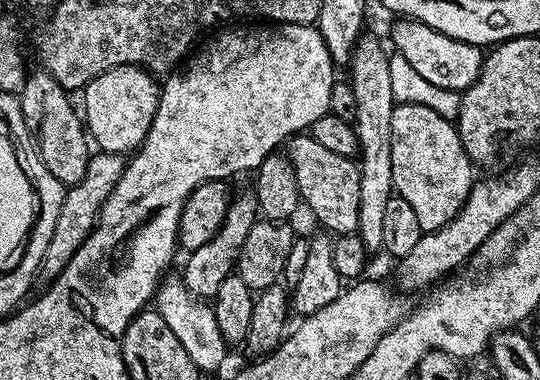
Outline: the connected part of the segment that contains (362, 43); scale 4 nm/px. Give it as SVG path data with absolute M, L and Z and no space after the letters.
M363 34L354 43L354 53L350 55L348 65L348 81L355 95L354 133L358 135L360 151L360 222L356 234L370 254L383 251L384 213L388 198L395 195L392 182L392 114L396 103L392 94L390 59L376 37Z

